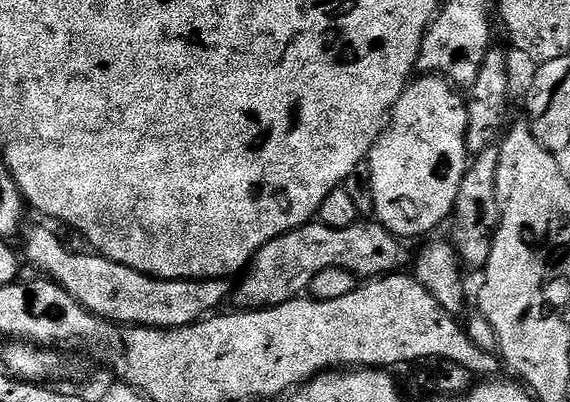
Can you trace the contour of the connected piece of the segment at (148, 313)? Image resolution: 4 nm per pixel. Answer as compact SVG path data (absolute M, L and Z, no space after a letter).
M32 227L28 231L28 236L24 239L24 251L22 247L22 255L32 267L37 267L41 276L47 277L52 280L53 283L59 285L62 289L66 289L66 293L70 293L70 297L74 297L74 301L78 301L78 305L82 305L90 313L94 313L100 319L105 319L107 323L119 323L126 327L159 327L162 331L168 331L171 327L189 327L192 323L201 322L213 313L219 312L220 307L224 302L229 302L230 296L233 294L234 287L228 279L155 279L150 277L146 273L138 273L138 269L130 269L126 265L118 265L118 261L110 261L102 254L99 253L87 253L83 255L80 251L71 251L54 232L48 227Z

